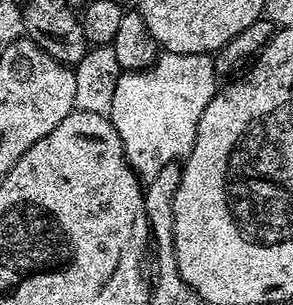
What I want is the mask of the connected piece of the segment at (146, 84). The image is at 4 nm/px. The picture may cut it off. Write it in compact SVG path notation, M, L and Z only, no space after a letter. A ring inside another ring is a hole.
M163 52L152 66L141 71L123 72L115 86L114 101L108 113L123 142L125 160L132 170L143 180L149 181L166 165L187 158L196 140L197 123L217 90L215 60L209 54Z

